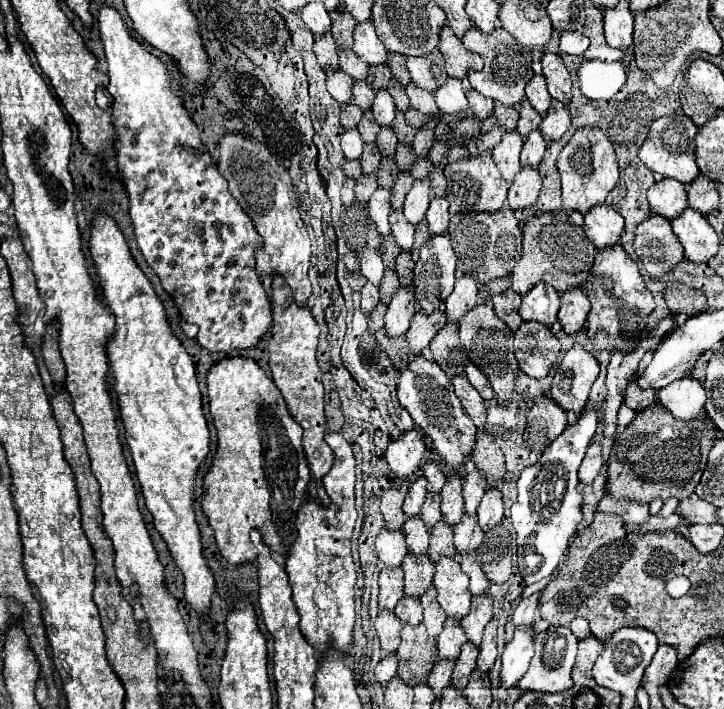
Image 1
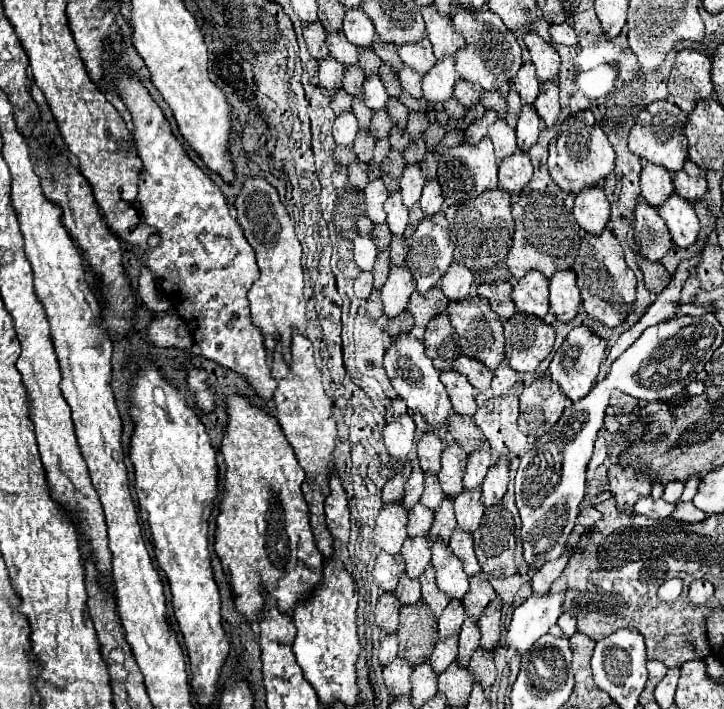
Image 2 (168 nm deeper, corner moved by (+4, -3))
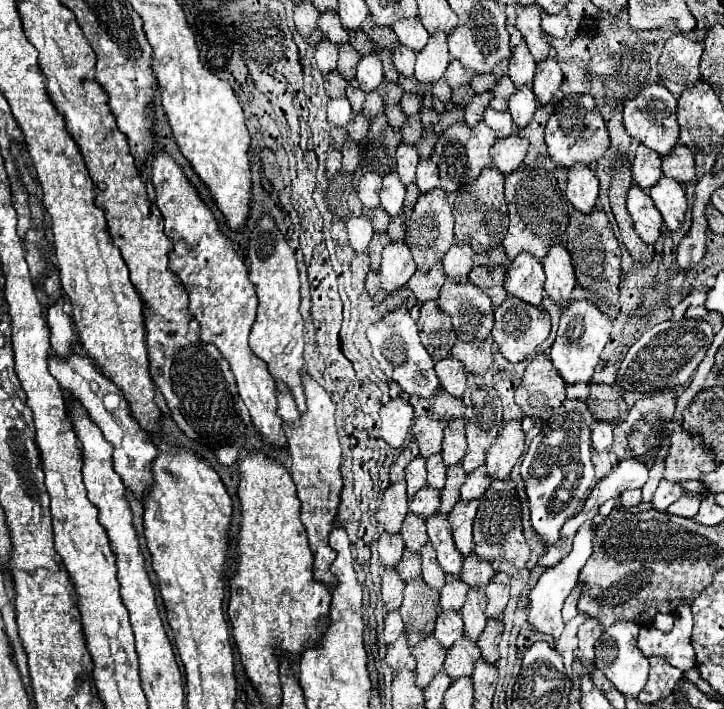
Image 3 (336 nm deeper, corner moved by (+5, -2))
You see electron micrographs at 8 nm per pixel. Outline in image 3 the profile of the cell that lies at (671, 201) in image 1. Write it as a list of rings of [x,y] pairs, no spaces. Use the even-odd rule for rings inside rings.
[[[639,145],[633,157],[633,181],[643,189],[651,189],[651,185],[655,185],[655,181],[659,181],[659,177],[663,177],[661,171],[661,157],[647,149],[645,145]]]

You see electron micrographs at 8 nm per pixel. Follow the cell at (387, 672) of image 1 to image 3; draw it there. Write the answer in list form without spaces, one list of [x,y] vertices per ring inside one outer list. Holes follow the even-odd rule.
[[[391,611],[385,617],[385,643],[391,645],[397,641],[397,637],[403,633],[403,621],[399,611]]]

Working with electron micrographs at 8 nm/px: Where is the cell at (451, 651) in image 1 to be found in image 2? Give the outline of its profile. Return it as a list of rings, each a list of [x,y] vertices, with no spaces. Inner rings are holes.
[[[450,600],[438,618],[440,636],[458,636],[464,620],[466,620],[466,614],[464,614],[462,600]]]

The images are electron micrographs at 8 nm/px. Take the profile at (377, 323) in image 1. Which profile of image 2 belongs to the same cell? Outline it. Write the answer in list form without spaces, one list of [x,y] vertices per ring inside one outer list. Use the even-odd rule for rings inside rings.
[[[372,290],[372,294],[370,294],[370,298],[366,300],[366,308],[370,310],[370,316],[372,316],[372,320],[378,320],[384,312],[382,312],[382,300],[380,300],[380,290]]]

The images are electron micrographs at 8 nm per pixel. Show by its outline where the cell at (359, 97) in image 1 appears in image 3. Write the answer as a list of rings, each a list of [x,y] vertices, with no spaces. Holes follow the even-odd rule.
[[[347,43],[339,47],[339,67],[337,71],[343,75],[345,81],[353,81],[355,79],[355,69],[359,63],[359,55],[357,51]]]

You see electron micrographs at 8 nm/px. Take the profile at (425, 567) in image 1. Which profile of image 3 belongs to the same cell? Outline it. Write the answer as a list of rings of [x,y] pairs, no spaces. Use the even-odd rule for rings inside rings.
[[[407,515],[399,533],[405,541],[405,549],[409,549],[411,553],[419,553],[419,549],[423,547],[423,543],[429,541],[427,533],[425,533],[425,521],[415,517],[415,515]]]

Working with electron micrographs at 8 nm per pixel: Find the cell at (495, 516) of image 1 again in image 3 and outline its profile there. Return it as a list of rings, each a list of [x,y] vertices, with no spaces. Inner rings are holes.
[[[509,421],[507,425],[503,425],[499,437],[487,451],[485,467],[491,481],[507,481],[523,449],[525,449],[525,435],[521,431],[521,421]]]

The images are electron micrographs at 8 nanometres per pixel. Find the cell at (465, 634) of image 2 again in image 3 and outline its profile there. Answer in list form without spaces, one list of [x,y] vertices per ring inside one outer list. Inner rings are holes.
[[[469,589],[467,593],[467,601],[461,609],[461,617],[465,623],[465,637],[467,639],[479,639],[485,625],[487,625],[487,617],[485,617],[485,605],[487,605],[487,597],[483,589]]]

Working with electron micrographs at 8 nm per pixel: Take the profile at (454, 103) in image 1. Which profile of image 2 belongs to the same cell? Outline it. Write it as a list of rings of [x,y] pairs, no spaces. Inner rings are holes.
[[[444,56],[422,76],[422,94],[430,102],[444,102],[452,98],[456,80],[458,74],[454,70],[454,58]]]

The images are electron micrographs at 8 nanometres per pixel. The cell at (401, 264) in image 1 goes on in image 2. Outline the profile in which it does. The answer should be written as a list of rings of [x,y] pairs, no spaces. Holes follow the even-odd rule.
[[[392,236],[392,242],[390,242],[390,260],[392,260],[392,264],[396,264],[396,266],[404,264],[406,252],[408,252],[406,238],[404,236]]]

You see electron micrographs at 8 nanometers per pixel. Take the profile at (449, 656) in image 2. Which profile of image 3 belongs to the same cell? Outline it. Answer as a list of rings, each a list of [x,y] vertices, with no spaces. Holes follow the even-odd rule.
[[[447,611],[437,617],[435,623],[435,639],[443,645],[443,649],[451,649],[451,645],[463,637],[463,621],[461,615],[455,611]]]

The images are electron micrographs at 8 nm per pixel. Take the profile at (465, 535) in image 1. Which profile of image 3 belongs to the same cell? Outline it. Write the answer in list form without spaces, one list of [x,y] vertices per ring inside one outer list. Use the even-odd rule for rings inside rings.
[[[485,467],[475,469],[475,473],[467,475],[467,481],[461,487],[461,501],[473,501],[473,499],[481,499],[483,493],[489,489],[491,481],[487,477]]]

